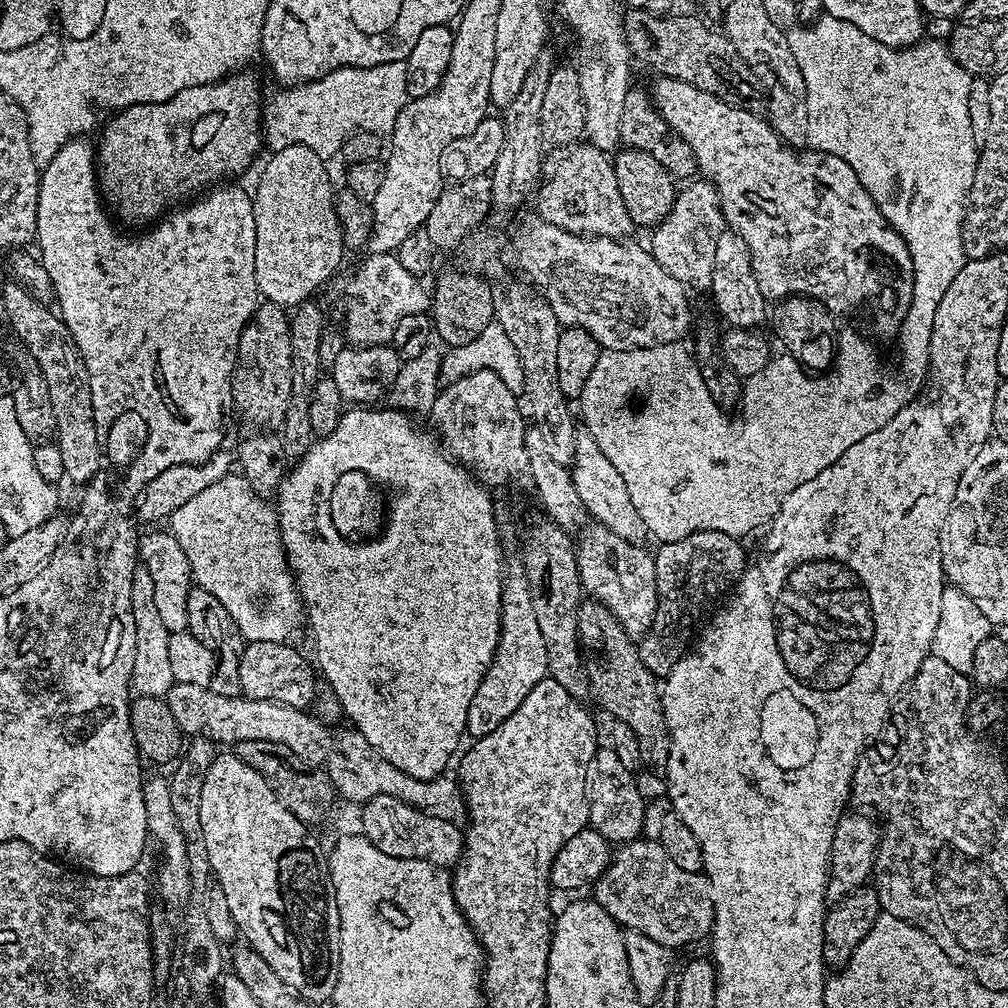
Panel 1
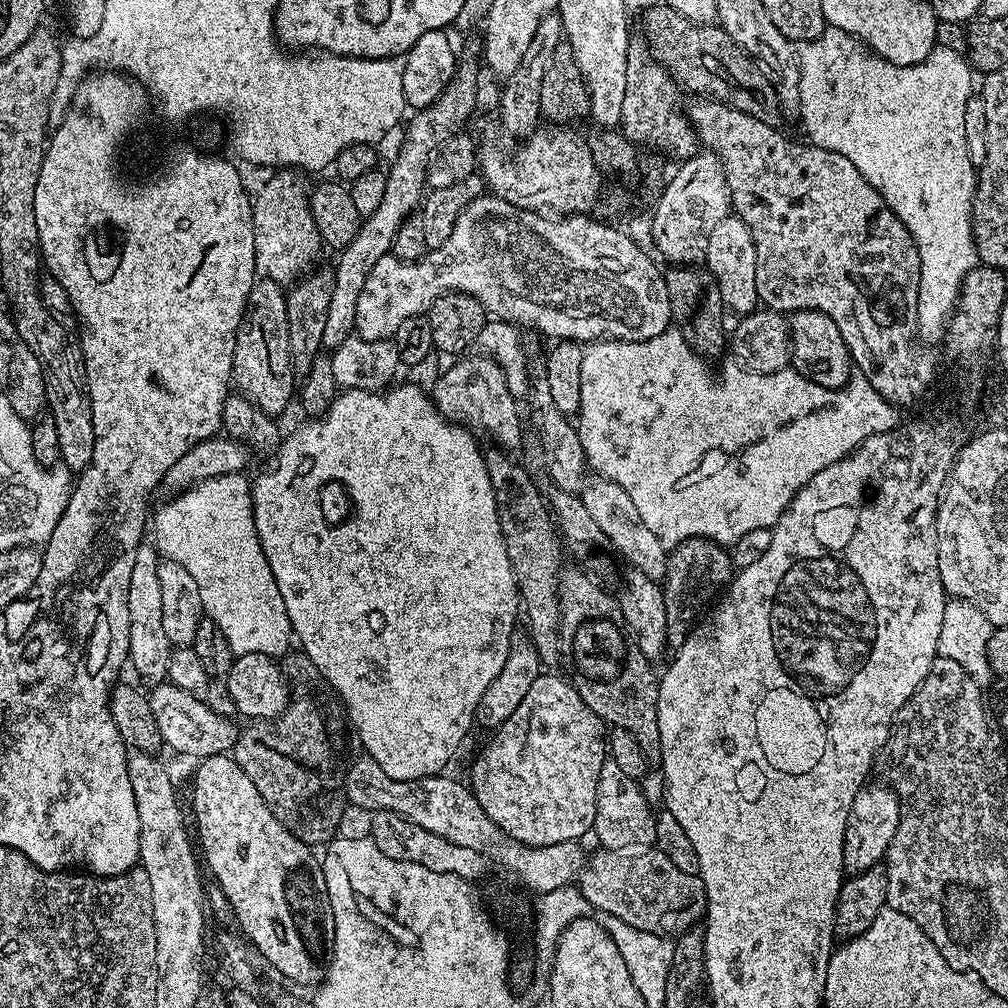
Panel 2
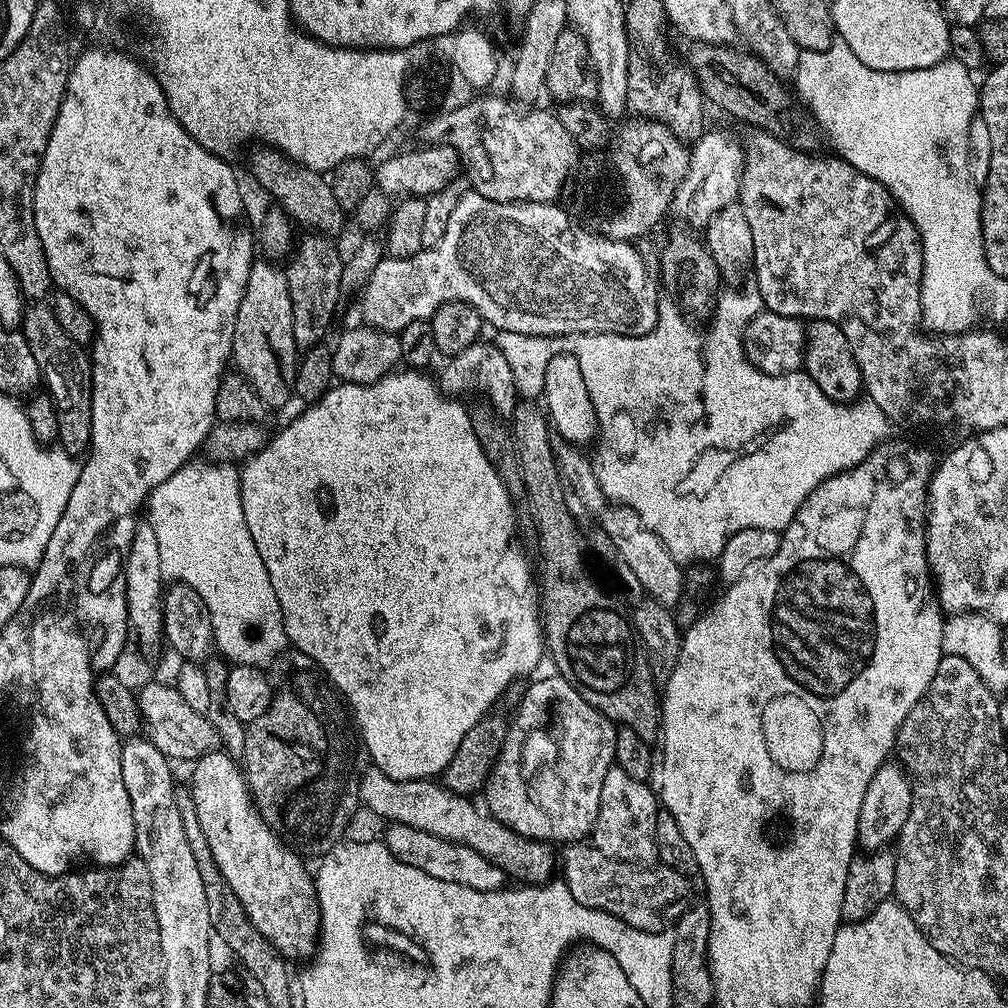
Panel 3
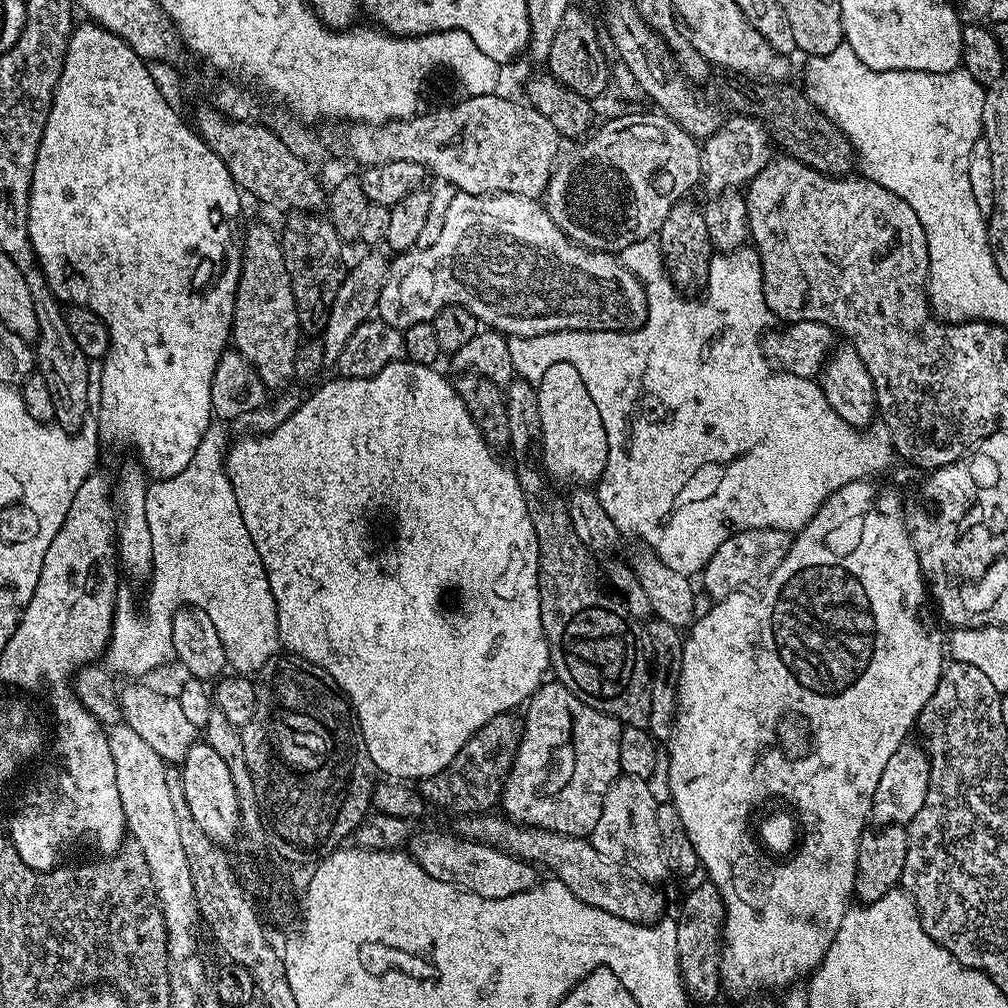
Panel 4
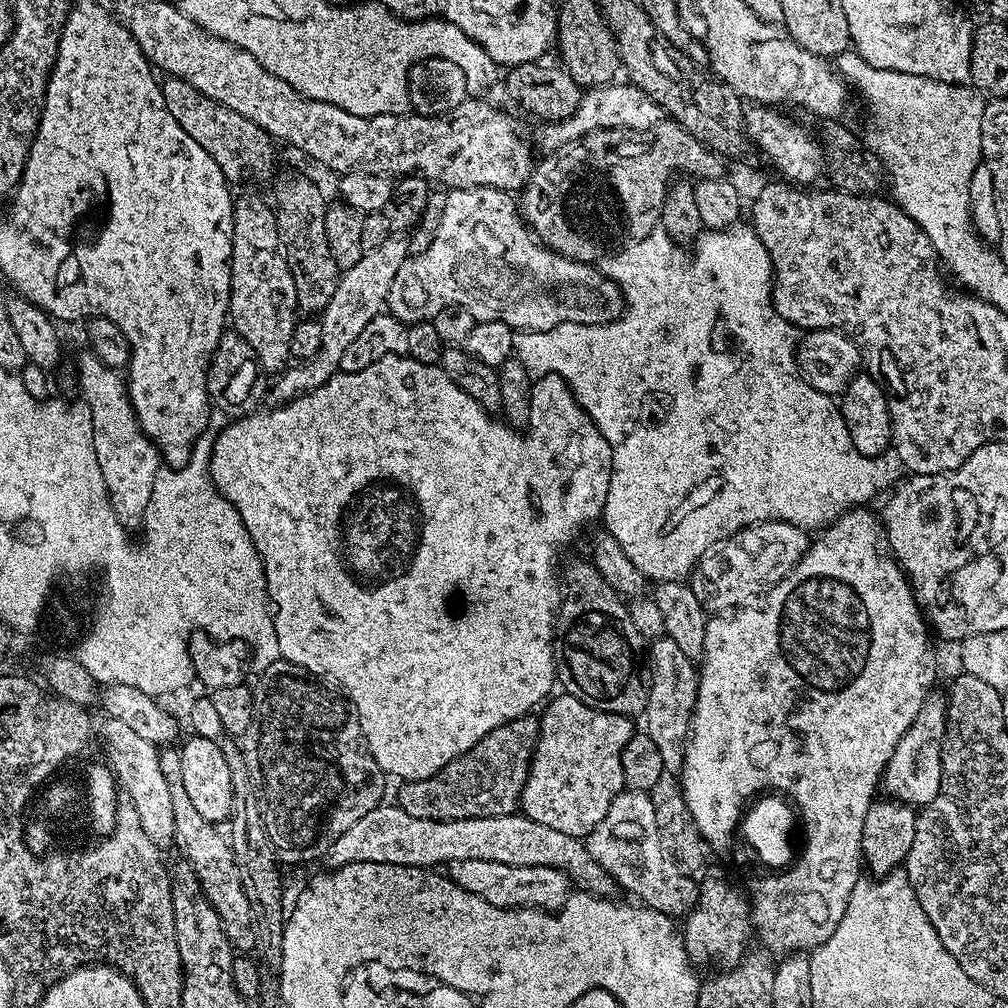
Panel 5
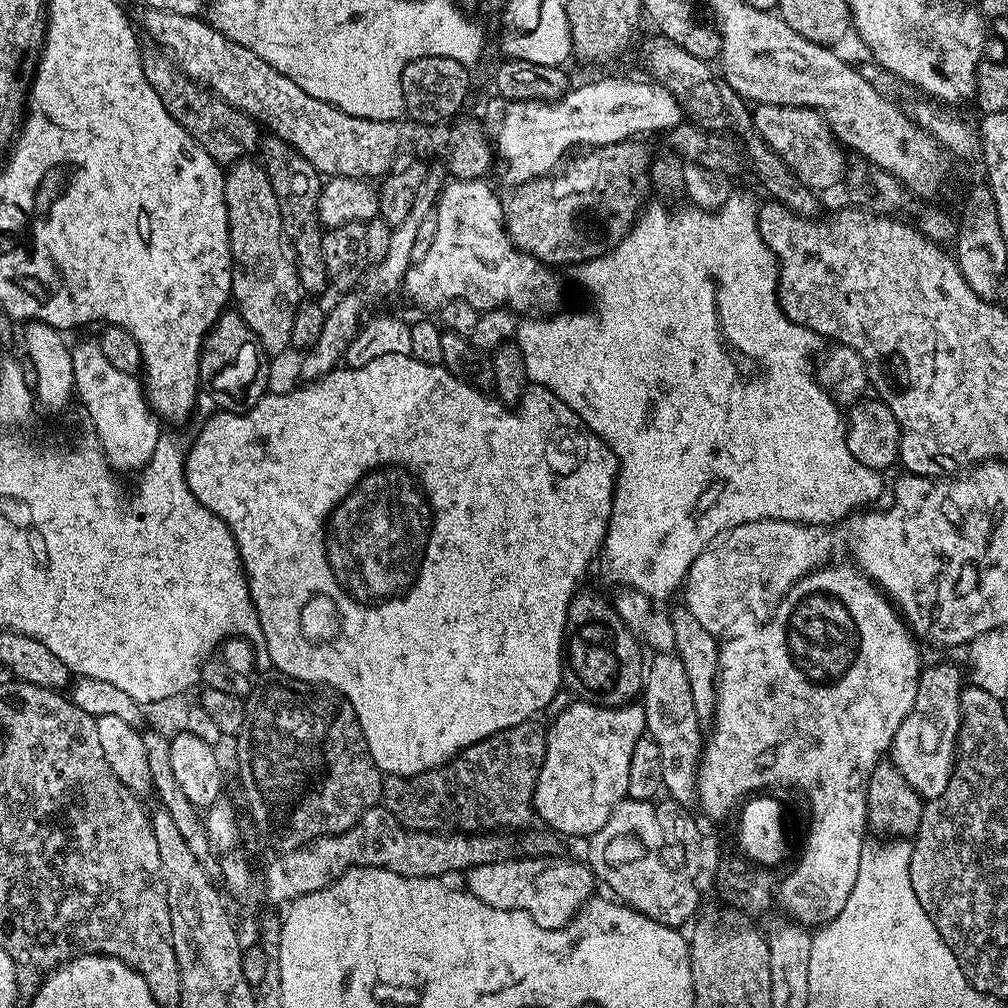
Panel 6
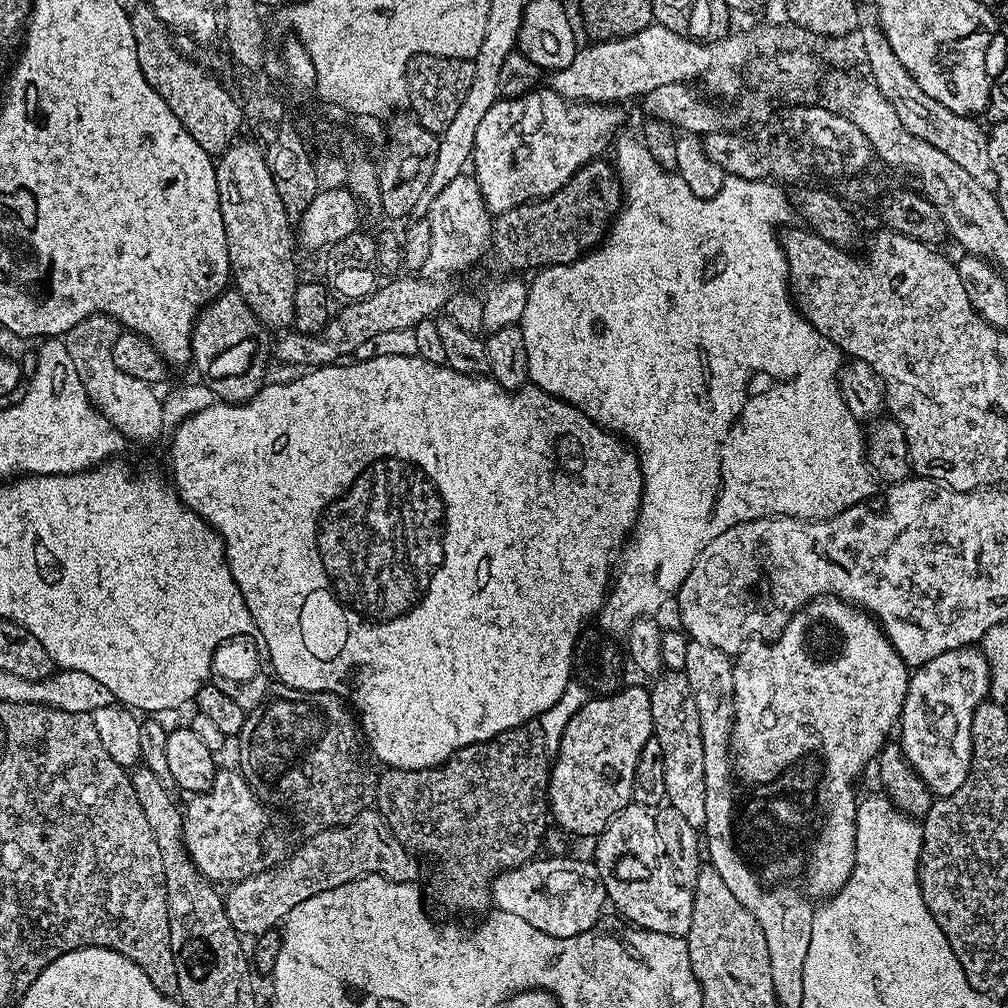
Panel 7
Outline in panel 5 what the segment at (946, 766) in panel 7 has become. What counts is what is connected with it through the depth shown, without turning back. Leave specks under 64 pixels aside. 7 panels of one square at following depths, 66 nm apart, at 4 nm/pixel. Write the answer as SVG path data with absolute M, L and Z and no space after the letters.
M930 694L922 702L922 710L918 710L918 718L910 722L910 730L902 734L898 746L894 746L894 754L890 754L890 762L884 768L882 788L891 799L911 806L929 804L938 794L942 782L942 754L940 747L944 741L946 718L948 717L948 701L943 695Z

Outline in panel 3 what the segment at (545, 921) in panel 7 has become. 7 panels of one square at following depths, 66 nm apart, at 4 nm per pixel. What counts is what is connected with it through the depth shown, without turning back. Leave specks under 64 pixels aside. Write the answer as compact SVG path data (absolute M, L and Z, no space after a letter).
M389 823L382 835L382 842L406 866L418 866L418 870L426 870L433 878L442 878L442 882L458 882L458 886L470 886L470 890L483 892L499 892L505 887L506 874L490 858L478 854L478 850L470 850L465 844L455 844L449 840L438 838L434 834L426 834L422 830L414 830L414 826Z

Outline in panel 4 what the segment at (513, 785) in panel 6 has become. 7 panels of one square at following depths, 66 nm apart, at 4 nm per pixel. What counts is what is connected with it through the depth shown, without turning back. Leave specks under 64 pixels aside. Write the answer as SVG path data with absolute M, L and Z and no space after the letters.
M504 712L495 716L468 739L466 746L438 774L421 780L418 791L429 805L437 804L440 808L449 808L452 812L464 814L484 814L501 803L504 784L512 769L518 746L522 742L524 721L519 715Z

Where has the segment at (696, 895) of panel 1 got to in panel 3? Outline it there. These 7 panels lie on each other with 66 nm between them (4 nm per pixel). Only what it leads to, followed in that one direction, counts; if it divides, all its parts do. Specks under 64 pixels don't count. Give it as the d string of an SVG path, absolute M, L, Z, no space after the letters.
M572 842L565 848L568 849L564 856L562 852L562 883L582 906L614 914L614 918L643 932L663 932L671 929L693 903L689 877L672 868L627 864L602 854L588 842Z

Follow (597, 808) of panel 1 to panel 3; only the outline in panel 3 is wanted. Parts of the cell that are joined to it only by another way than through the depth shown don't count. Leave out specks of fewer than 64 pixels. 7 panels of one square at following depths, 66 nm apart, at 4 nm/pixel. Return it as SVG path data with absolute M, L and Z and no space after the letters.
M613 766L606 774L606 782L602 784L602 802L598 806L598 818L590 833L590 843L593 848L602 850L615 860L624 860L627 864L647 865L657 859L655 824L658 811L658 796L648 789L649 785L638 778L630 778L626 770Z

